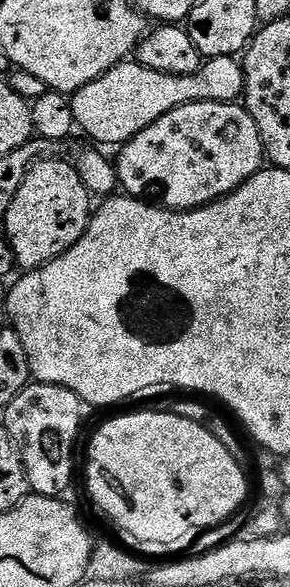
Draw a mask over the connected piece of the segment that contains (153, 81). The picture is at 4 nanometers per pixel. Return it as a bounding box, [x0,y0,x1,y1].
[69,57,245,145]

